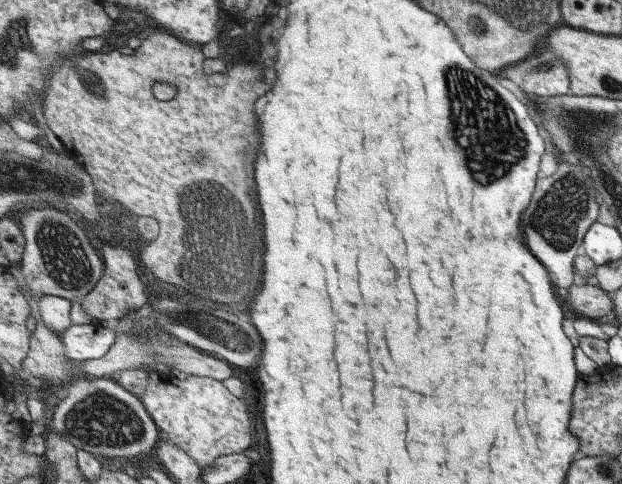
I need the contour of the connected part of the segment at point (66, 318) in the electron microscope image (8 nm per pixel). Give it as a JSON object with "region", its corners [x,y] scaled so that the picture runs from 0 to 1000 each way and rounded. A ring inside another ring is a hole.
{"region":[[[69,612],[58,638],[61,659],[68,661],[96,694],[116,671],[114,645],[119,620],[95,612]]]}

